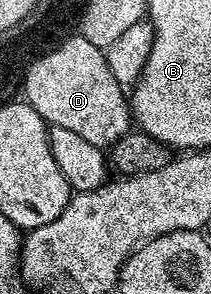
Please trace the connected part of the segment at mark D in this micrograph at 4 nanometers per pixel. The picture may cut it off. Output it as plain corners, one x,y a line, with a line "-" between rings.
71,41
65,49
53,51
52,57
40,61
40,64
28,76
28,104
34,107
34,111
38,111
38,115
42,115
49,126
66,127
82,139
101,147
112,146
130,132
134,121
130,101
126,96
125,86
120,85
118,79
114,79
114,71
110,71
105,50
93,45
86,47
84,41

